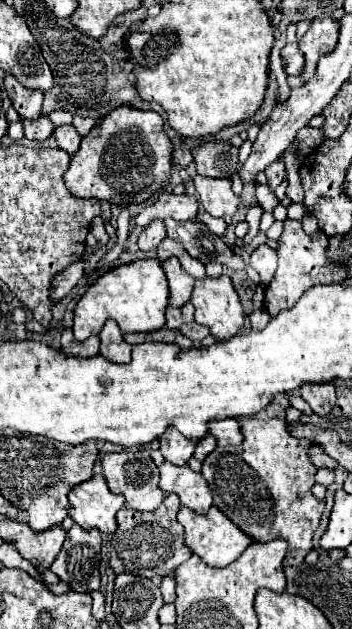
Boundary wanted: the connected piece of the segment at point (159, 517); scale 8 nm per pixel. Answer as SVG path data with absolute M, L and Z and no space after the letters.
M167 495L163 499L163 503L153 511L153 513L141 513L141 511L133 511L123 507L117 513L117 531L111 537L111 569L115 573L133 573L133 575L141 575L147 579L153 579L155 575L169 575L173 573L183 561L187 561L191 557L191 551L185 547L183 543L183 527L177 521L177 511L181 509L179 505L179 497L177 495Z

